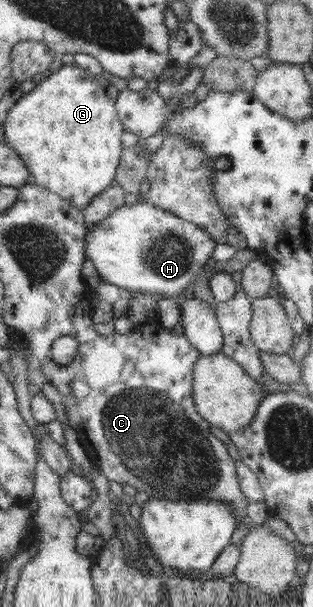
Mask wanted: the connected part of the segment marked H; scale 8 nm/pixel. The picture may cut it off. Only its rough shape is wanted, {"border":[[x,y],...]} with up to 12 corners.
{"border":[[142,199],[88,228],[87,259],[131,293],[182,295],[218,244]]}

